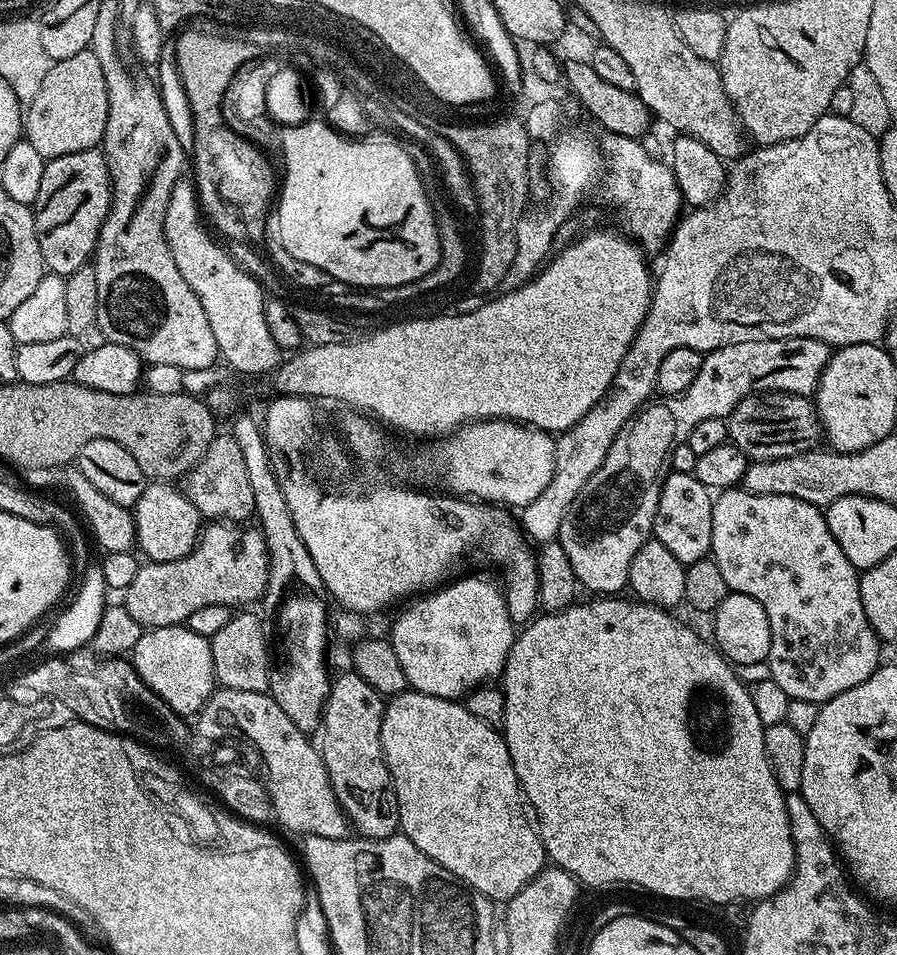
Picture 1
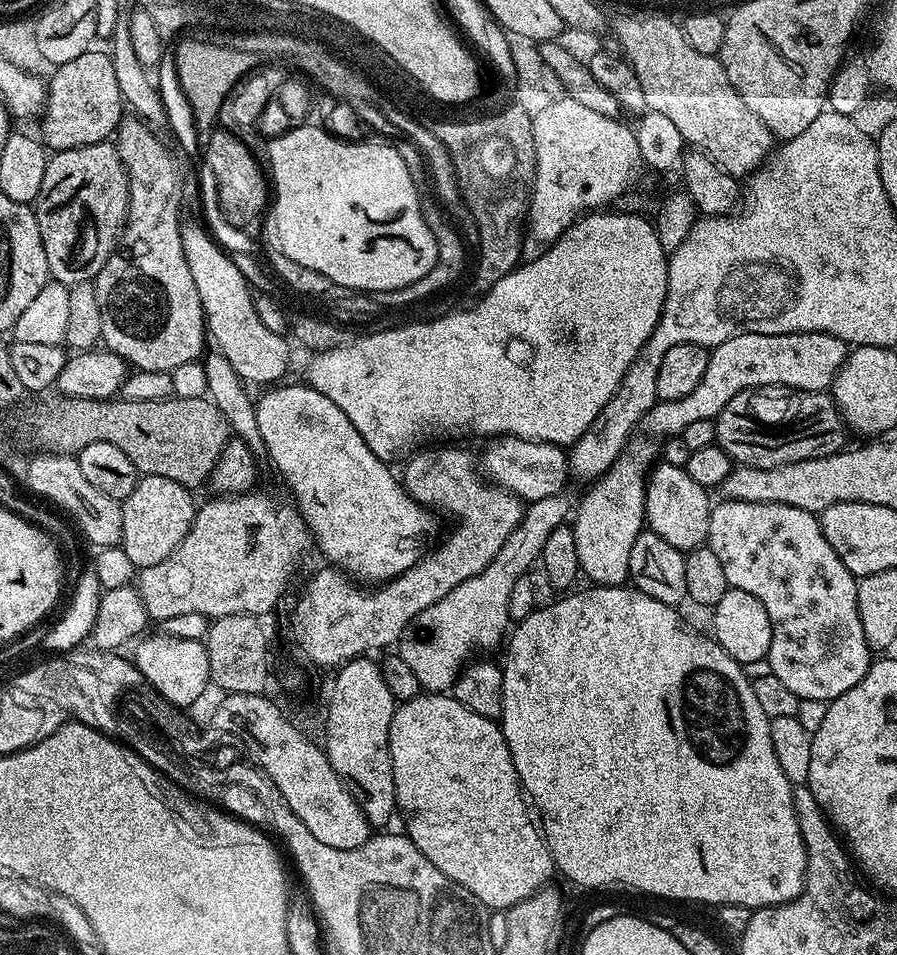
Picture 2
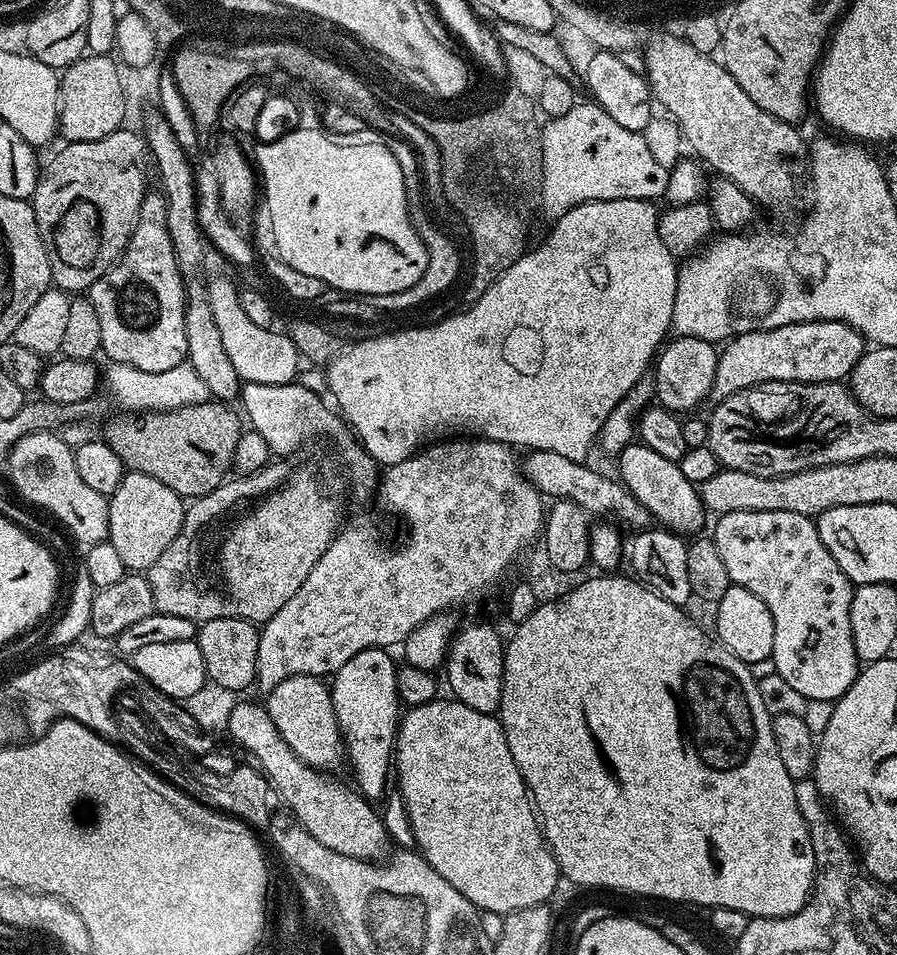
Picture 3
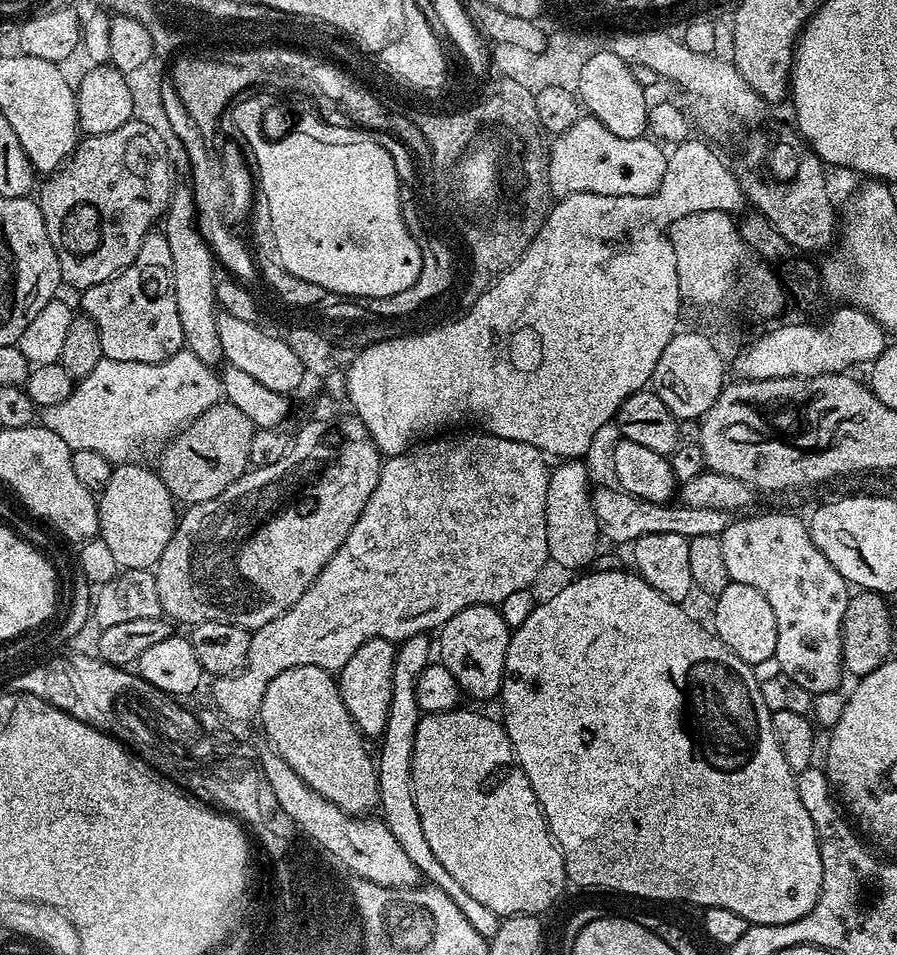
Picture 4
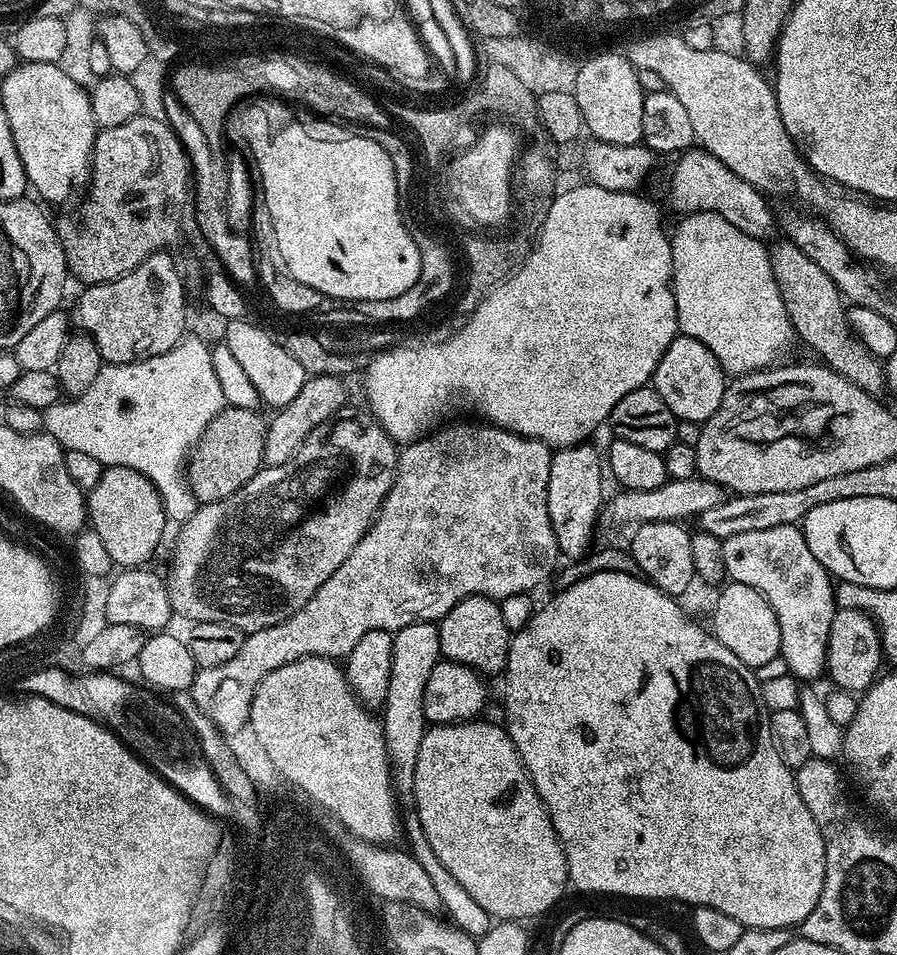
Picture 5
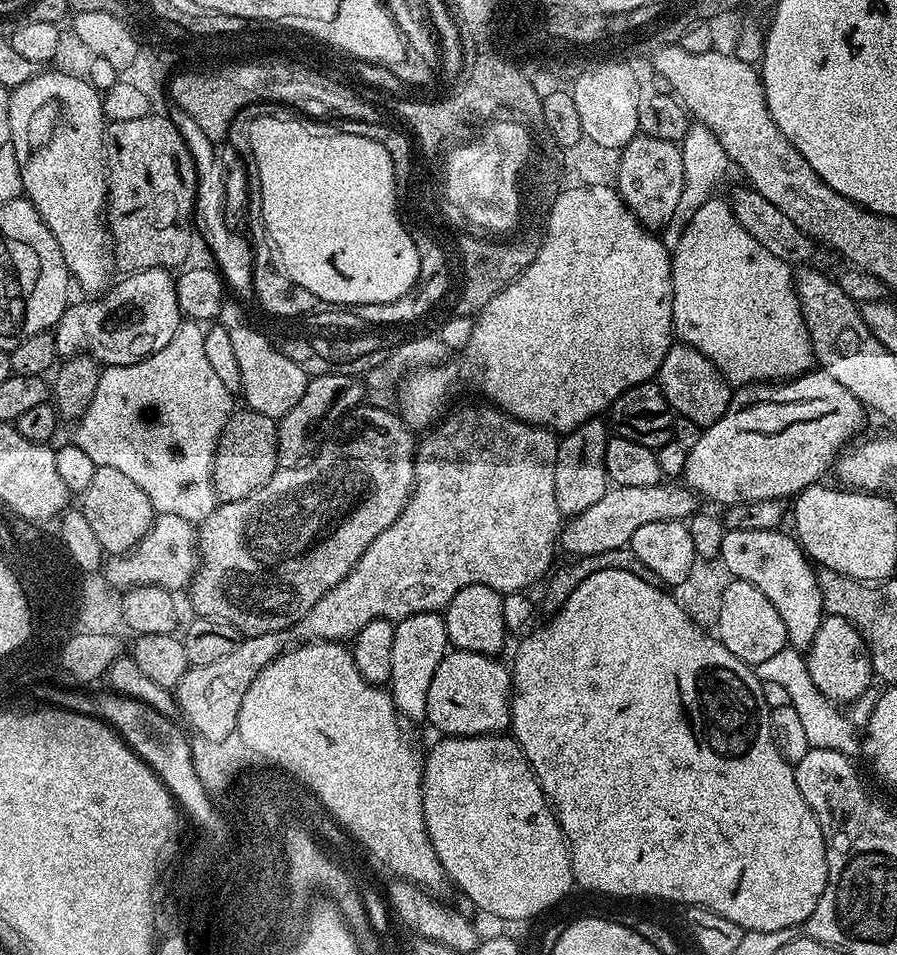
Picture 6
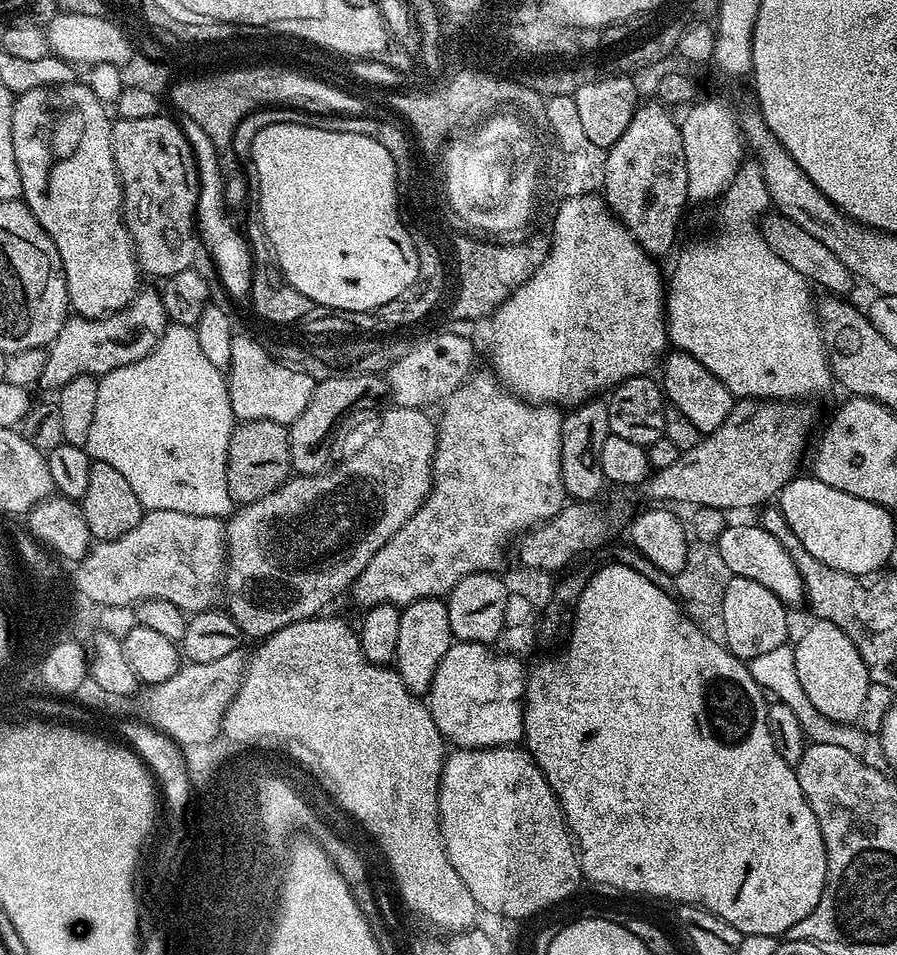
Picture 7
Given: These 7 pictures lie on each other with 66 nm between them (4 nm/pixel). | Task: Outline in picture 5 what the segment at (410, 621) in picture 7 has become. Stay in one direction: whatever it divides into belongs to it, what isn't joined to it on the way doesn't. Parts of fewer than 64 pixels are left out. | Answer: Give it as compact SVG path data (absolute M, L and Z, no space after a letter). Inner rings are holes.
M433 622L412 623L393 635L391 646L390 683L382 705L380 721L384 730L389 768L397 787L410 790L413 786L414 766L417 764L418 746L426 731L427 720L422 700L430 672L441 659L440 629Z

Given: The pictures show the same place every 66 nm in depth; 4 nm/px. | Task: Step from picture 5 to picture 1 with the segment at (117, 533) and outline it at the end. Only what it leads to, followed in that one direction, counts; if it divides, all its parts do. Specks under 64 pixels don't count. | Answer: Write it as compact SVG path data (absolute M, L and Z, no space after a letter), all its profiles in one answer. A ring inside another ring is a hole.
M172 482L149 483L135 502L132 521L136 524L134 544L138 552L140 548L139 555L154 564L174 562L188 556L202 531L202 517L198 506L194 506L194 502L190 502L190 498Z

